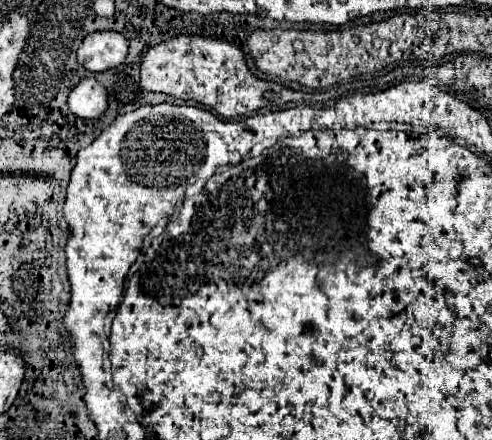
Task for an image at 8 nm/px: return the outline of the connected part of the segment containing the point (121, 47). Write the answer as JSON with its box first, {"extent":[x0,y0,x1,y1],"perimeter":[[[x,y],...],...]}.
{"extent":[77,31,129,73],"perimeter":[[[95,31],[77,51],[79,63],[91,73],[103,73],[119,67],[129,53],[129,41],[115,31]]]}

